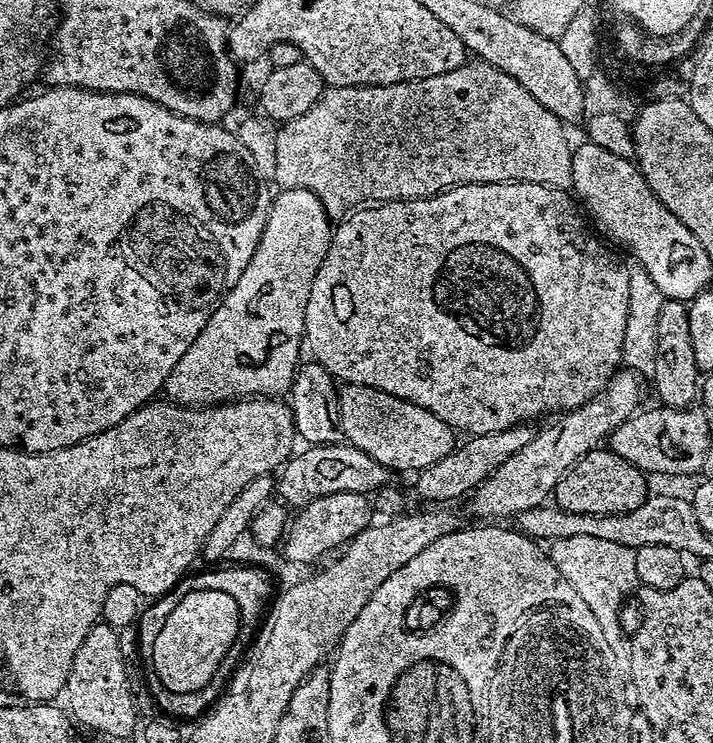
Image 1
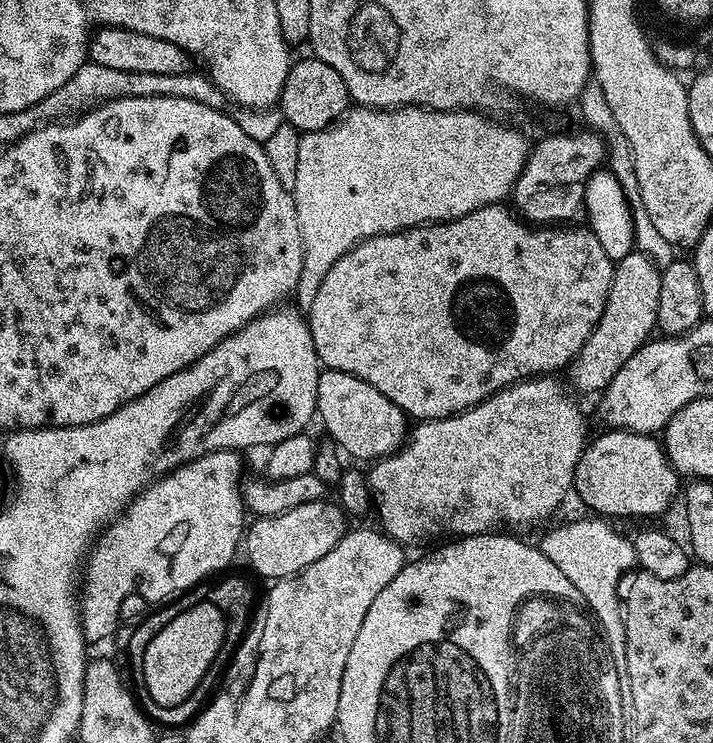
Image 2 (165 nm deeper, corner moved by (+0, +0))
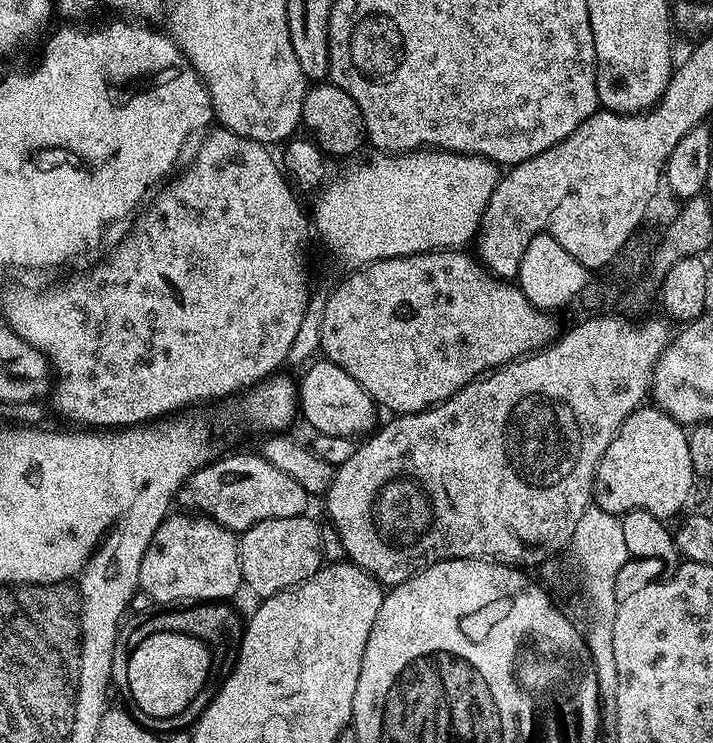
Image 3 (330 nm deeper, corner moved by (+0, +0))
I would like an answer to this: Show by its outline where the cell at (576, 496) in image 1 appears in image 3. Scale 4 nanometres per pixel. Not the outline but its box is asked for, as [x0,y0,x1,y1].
[592,406,694,518]

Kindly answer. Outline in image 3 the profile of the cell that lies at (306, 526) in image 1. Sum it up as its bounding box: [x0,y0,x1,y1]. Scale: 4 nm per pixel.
[239,515,322,598]

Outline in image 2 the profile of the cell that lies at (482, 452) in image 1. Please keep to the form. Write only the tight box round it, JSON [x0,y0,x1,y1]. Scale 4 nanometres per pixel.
[566,250,661,393]

